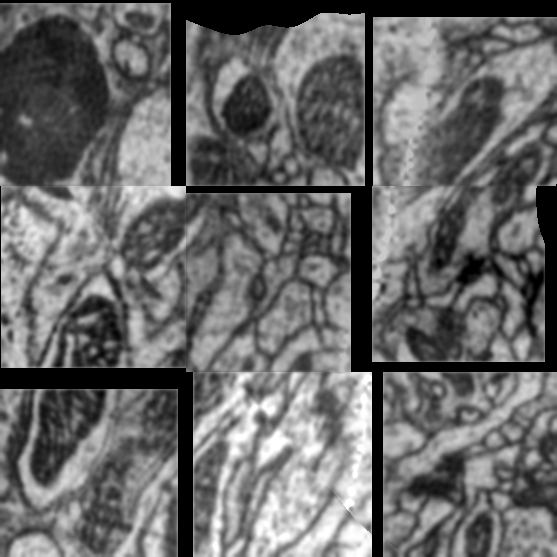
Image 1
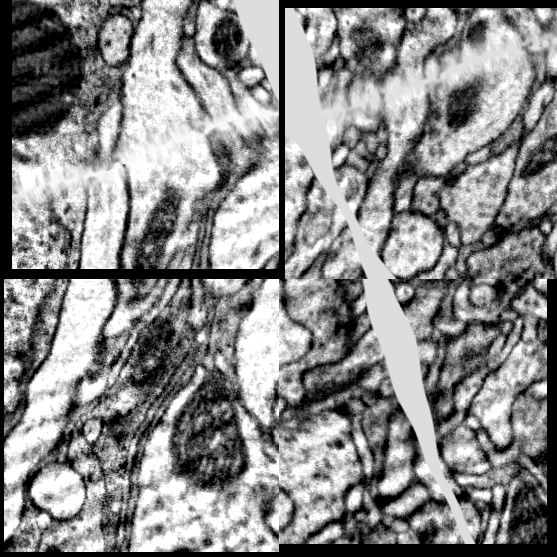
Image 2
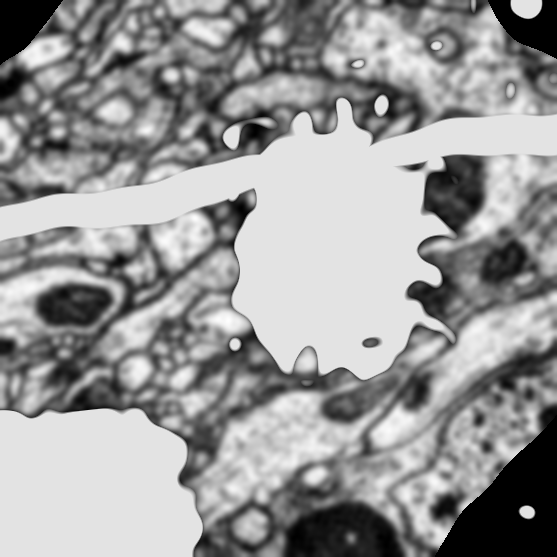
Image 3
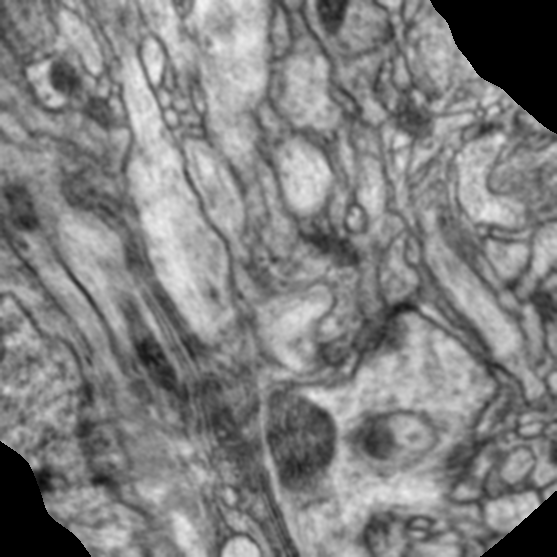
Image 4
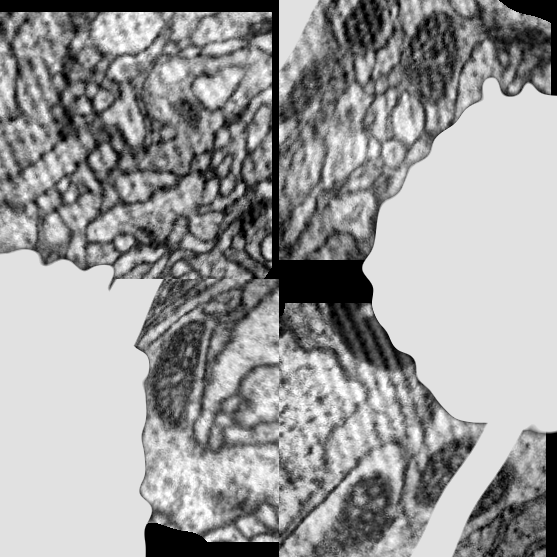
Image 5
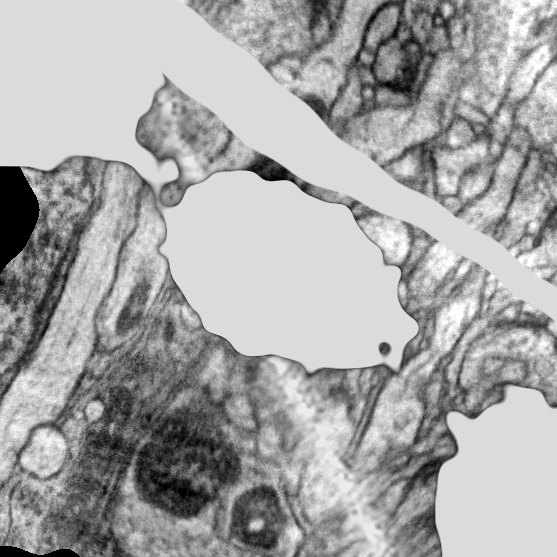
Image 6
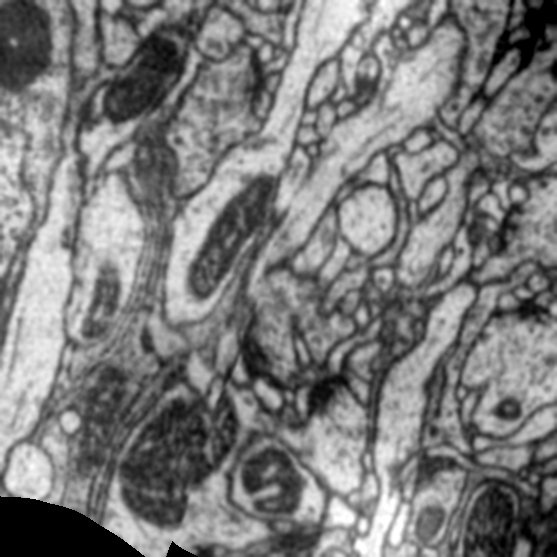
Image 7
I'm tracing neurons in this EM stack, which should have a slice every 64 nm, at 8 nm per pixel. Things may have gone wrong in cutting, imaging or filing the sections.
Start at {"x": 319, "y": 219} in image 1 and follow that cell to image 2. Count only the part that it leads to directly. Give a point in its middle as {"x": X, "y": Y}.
{"x": 364, "y": 123}

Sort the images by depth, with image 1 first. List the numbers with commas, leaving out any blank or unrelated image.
1, 5, 3, 2, 4, 7, 6

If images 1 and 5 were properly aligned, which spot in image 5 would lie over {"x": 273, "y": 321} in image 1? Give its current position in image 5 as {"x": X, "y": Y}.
{"x": 33, "y": 19}

